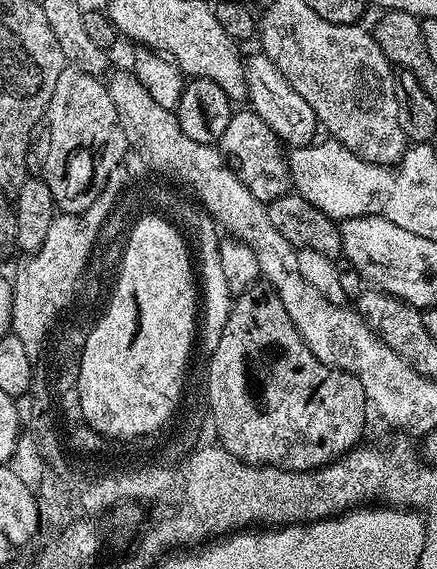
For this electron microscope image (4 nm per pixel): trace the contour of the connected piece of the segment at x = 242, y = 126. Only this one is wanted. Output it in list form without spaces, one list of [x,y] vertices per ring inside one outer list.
[[[233,110],[230,125],[226,125],[226,130],[222,132],[218,150],[228,163],[228,168],[239,177],[242,185],[246,185],[246,189],[250,189],[250,193],[254,193],[254,197],[258,197],[258,201],[267,205],[289,194],[292,172],[288,170],[285,144],[281,143],[274,129],[258,117],[256,111]]]

